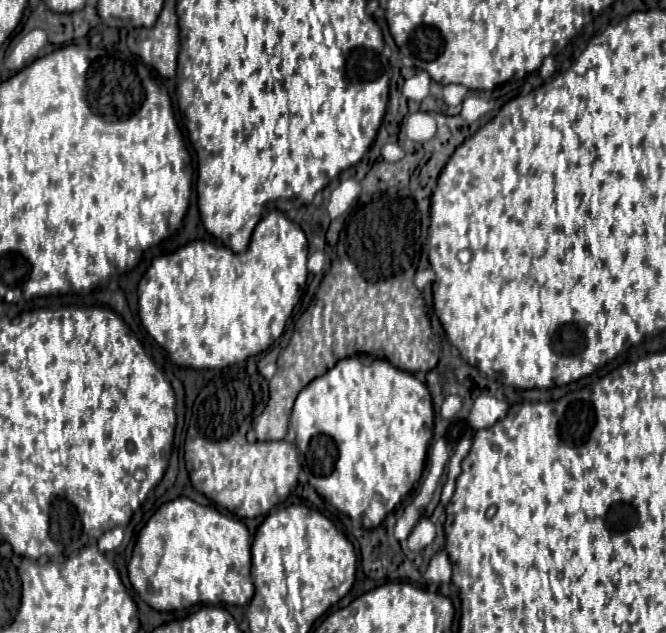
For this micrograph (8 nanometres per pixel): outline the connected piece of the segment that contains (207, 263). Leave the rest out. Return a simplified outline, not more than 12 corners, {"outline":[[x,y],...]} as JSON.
{"outline":[[268,212],[248,250],[156,256],[140,320],[178,366],[270,348],[306,286],[306,234]]}

